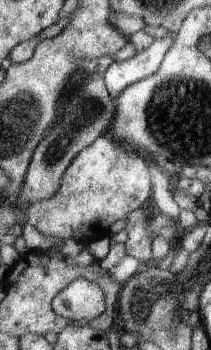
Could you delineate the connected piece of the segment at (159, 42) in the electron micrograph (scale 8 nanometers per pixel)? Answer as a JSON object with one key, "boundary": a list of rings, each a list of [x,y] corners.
{"boundary":[[[168,33],[164,39],[156,39],[142,53],[136,53],[134,57],[126,59],[122,63],[112,63],[102,75],[108,93],[114,99],[118,99],[118,95],[126,87],[130,87],[130,85],[150,77],[152,73],[156,73],[156,69],[162,65],[166,51],[172,47],[172,41],[174,41],[174,35]]]}

